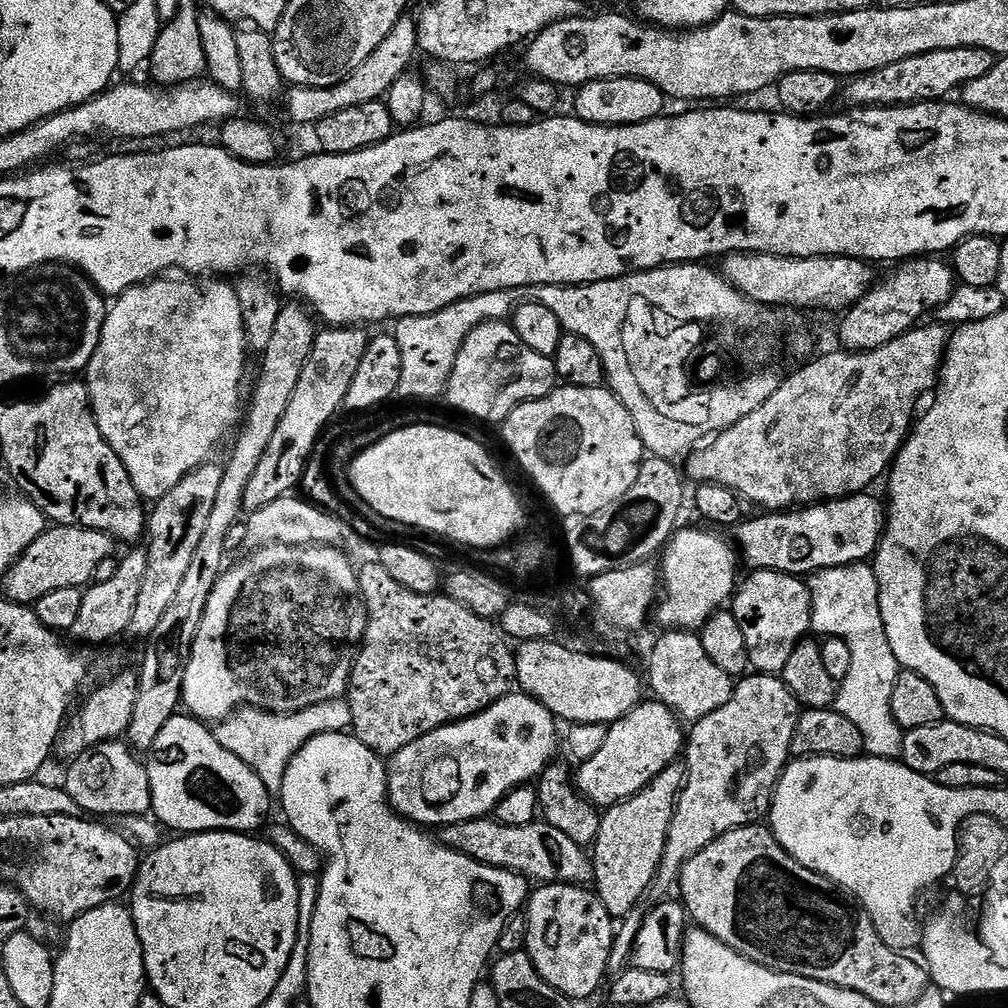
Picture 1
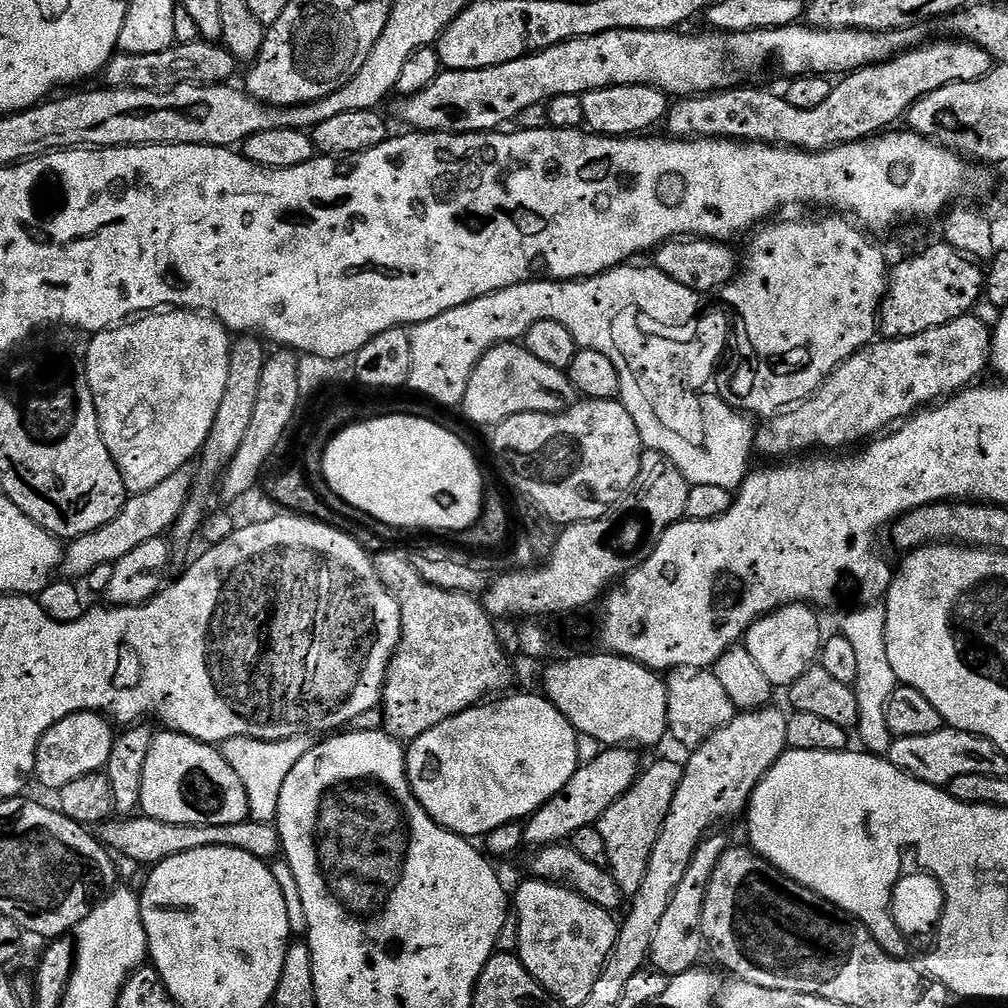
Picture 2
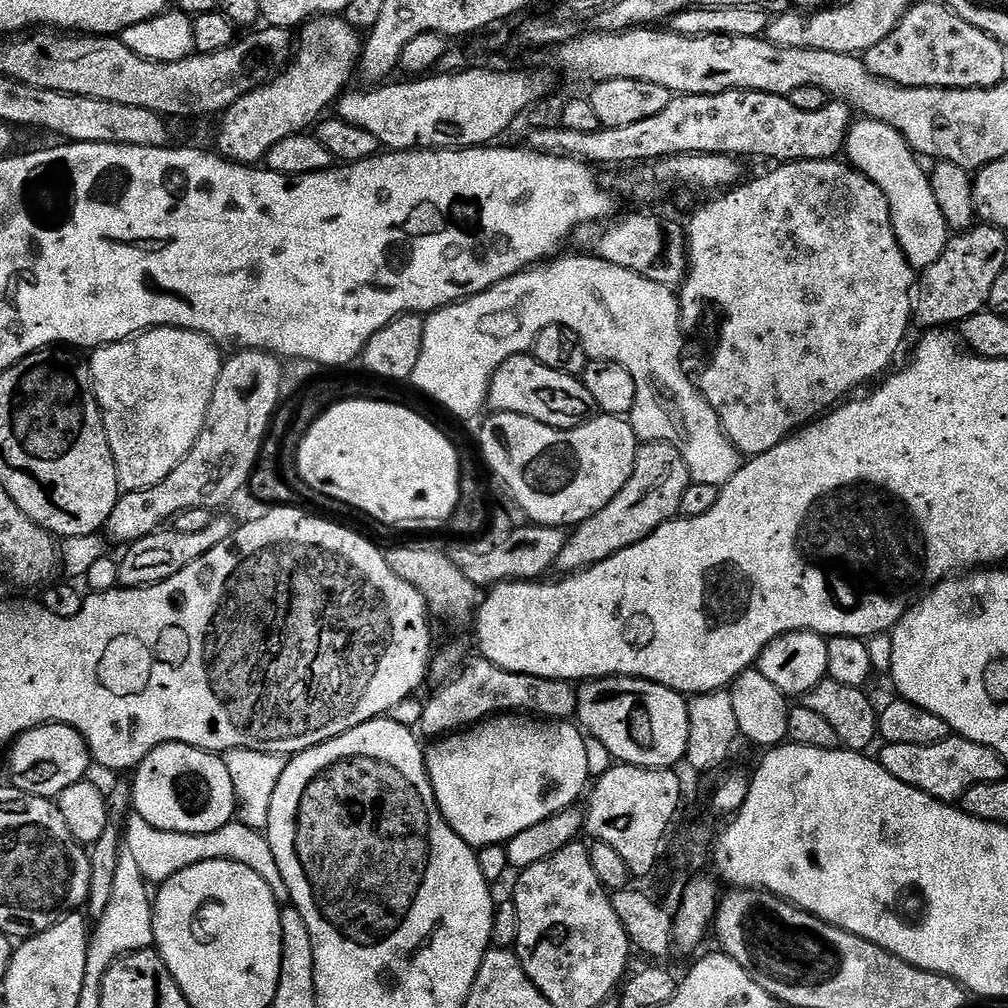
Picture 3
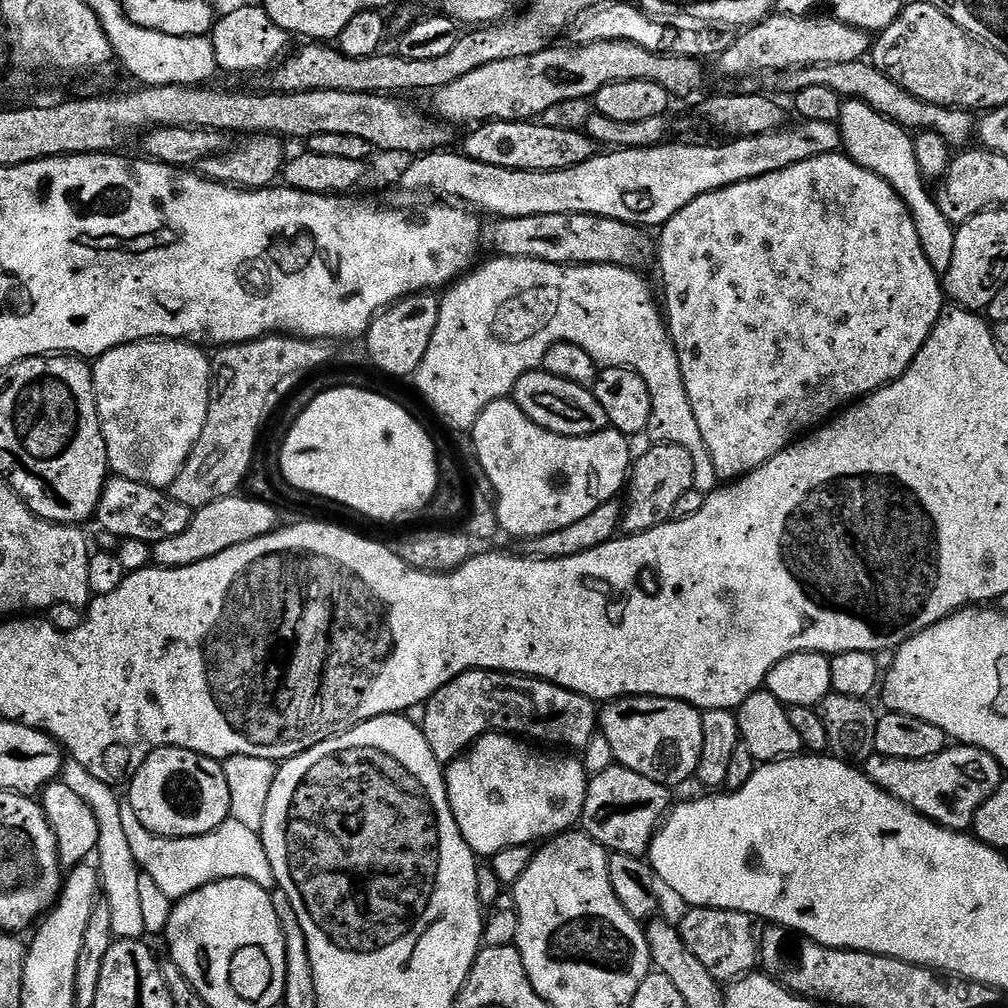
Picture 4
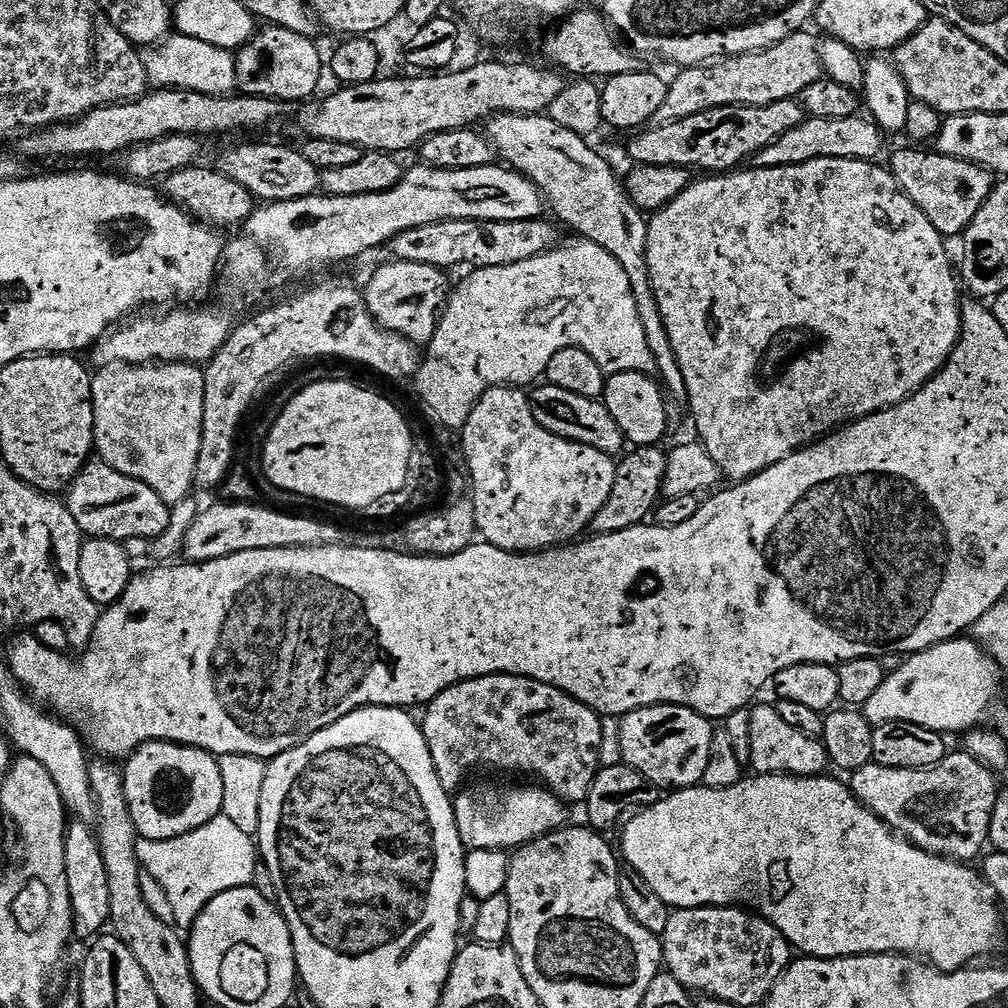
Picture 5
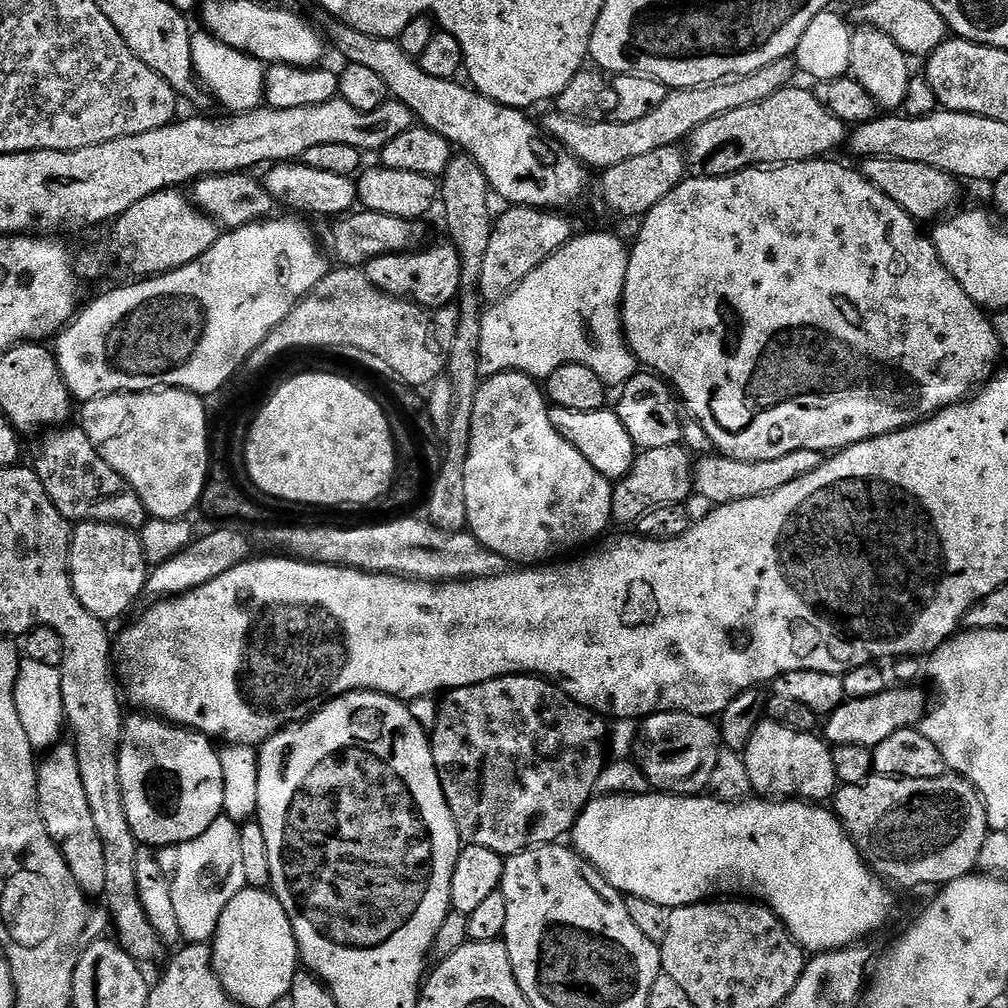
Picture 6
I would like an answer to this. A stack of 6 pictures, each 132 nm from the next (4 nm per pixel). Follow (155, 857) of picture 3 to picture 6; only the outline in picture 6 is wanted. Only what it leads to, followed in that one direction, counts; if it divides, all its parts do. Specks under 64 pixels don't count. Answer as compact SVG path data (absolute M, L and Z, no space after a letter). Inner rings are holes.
M221 815L198 838L159 849L162 874L170 882L170 898L174 898L174 915L178 917L180 939L184 944L208 944L216 935L222 910L246 886L242 867L240 825Z

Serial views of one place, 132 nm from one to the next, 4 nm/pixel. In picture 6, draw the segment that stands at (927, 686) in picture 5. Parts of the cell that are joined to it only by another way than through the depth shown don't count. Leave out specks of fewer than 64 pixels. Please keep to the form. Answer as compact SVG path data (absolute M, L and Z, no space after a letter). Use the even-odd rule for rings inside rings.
M896 686L874 698L848 700L835 708L823 721L822 736L832 746L841 744L873 749L882 742L886 742L890 734L898 734L898 730L919 725L925 714L924 696L916 689L916 686Z

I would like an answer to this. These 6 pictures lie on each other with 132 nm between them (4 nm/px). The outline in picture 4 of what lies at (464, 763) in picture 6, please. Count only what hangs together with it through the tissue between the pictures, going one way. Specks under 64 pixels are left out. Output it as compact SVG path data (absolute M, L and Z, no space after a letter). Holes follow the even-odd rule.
M473 668L472 671L464 672L446 686L442 686L423 705L423 712L424 737L434 758L442 766L451 764L458 754L475 744L486 732L507 732L510 736L527 738L532 742L556 740L561 736L564 740L573 739L572 744L576 750L583 750L586 742L590 742L590 738L598 730L598 708L588 696L571 692L548 680L540 680L537 676L518 676L514 672L489 672L486 668Z

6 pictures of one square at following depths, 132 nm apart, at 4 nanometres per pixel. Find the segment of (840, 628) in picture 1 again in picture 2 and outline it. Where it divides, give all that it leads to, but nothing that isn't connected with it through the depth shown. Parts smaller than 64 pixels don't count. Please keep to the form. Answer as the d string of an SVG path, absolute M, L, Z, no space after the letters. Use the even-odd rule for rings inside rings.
M879 603L859 606L844 620L842 634L850 642L858 658L858 678L854 685L858 706L858 718L854 727L863 742L861 744L873 755L884 756L894 739L890 726L886 726L886 702L898 687L894 666L886 658L886 618Z

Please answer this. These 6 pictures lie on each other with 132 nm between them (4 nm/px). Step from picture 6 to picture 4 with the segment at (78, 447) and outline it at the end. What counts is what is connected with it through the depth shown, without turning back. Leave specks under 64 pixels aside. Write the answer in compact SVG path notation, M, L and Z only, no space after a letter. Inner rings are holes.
M111 477L104 485L103 496L97 508L97 525L117 537L136 539L149 544L172 538L185 532L192 521L193 509L183 506L169 493L148 487L130 479Z

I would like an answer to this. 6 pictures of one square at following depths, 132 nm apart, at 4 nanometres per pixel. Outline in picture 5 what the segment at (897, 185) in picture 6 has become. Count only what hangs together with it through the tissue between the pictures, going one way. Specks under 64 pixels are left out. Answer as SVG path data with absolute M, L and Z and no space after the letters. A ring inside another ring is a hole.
M919 147L900 148L892 156L890 171L898 186L930 218L934 230L938 230L945 238L959 237L970 226L974 214L982 210L994 187L993 173L974 162L966 162L958 158L943 156L941 152L929 150L919 152Z

